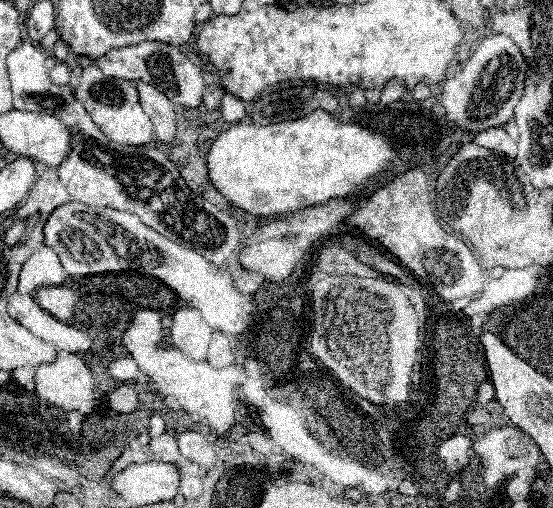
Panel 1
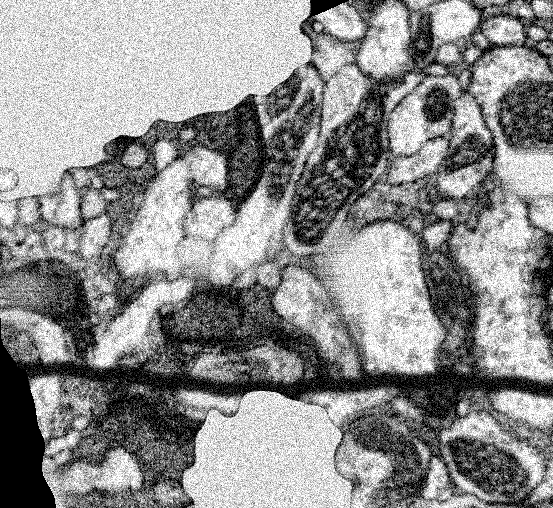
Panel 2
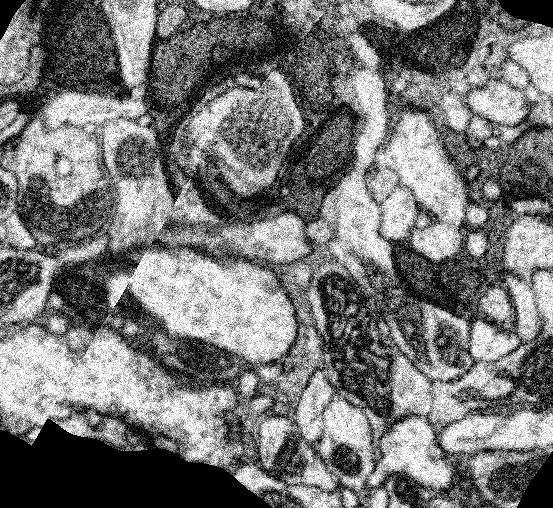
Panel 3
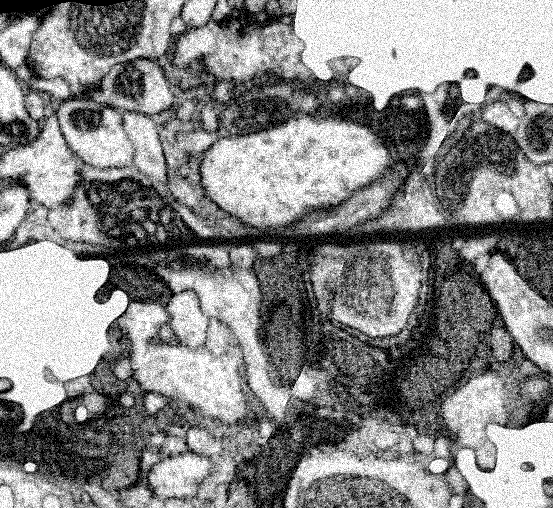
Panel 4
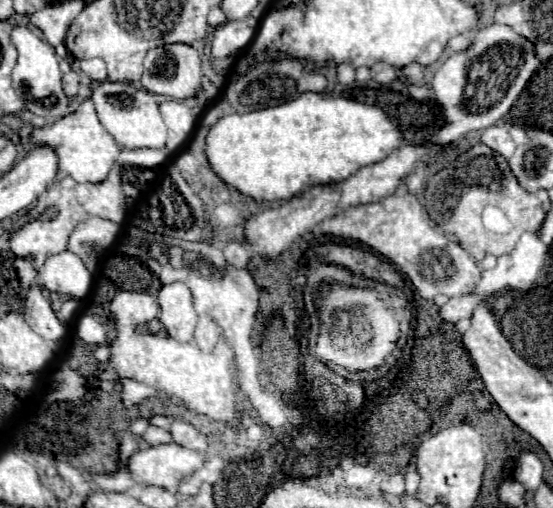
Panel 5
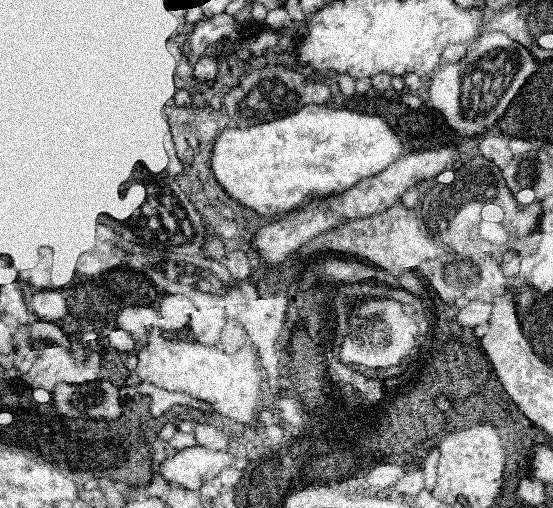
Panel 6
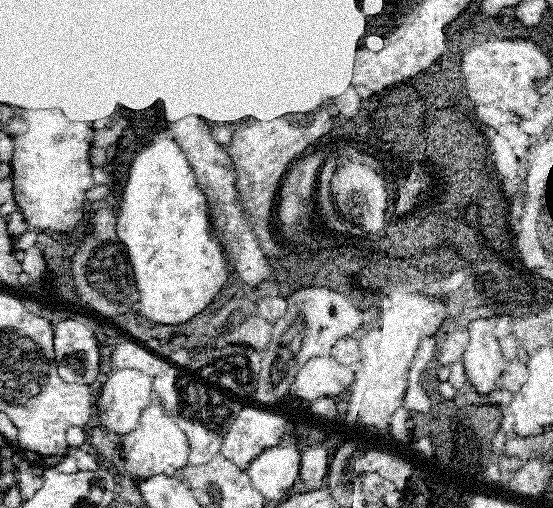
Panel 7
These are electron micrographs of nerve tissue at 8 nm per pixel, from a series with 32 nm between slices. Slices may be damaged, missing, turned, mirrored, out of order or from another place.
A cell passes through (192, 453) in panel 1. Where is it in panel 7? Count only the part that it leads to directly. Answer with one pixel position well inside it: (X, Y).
(456, 344)

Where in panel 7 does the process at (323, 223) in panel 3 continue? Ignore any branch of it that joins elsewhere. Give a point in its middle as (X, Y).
(272, 308)

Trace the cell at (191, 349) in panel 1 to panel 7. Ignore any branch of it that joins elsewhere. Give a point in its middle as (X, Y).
(322, 375)

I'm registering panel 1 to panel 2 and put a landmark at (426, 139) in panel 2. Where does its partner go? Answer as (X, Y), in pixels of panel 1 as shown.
(140, 107)

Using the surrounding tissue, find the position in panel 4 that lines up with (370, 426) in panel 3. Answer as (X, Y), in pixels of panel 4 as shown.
(86, 164)

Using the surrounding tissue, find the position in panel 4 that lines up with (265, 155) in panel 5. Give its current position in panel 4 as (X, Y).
(264, 180)

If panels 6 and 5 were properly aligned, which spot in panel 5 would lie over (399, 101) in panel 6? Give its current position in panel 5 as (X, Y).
(401, 90)

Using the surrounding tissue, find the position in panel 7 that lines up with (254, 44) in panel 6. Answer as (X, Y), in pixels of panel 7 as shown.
(55, 285)

